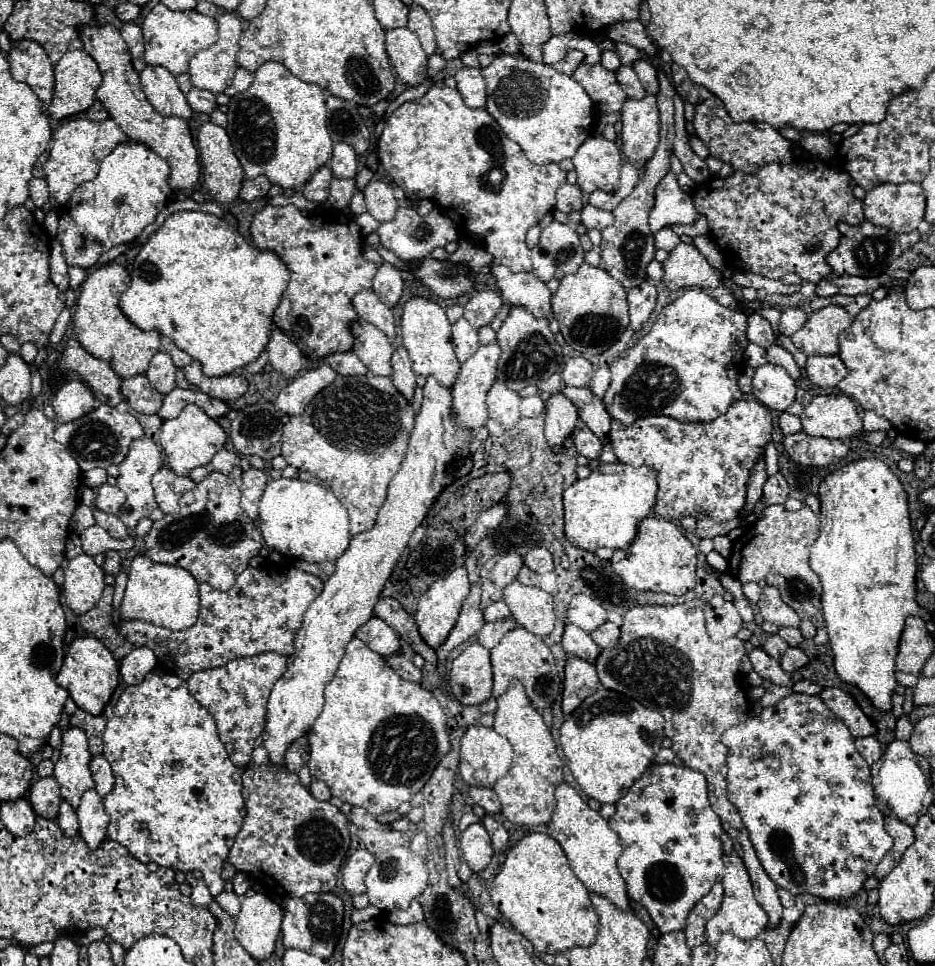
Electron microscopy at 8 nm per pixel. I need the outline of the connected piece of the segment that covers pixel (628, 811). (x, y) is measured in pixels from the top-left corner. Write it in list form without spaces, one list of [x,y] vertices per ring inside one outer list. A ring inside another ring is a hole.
[[[652,763],[616,803],[616,813],[608,819],[608,823],[620,835],[624,847],[618,857],[618,871],[626,881],[628,895],[648,909],[658,933],[682,931],[692,907],[724,877],[720,843],[722,823],[708,803],[708,779],[684,765]]]

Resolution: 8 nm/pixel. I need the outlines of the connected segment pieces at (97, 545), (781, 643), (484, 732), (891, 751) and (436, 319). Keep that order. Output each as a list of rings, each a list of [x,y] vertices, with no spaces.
[[[92,525],[82,533],[82,547],[84,553],[88,555],[98,555],[98,553],[108,553],[108,551],[122,551],[122,549],[132,549],[134,547],[134,537],[126,539],[116,539],[108,535],[106,529],[100,525]]]
[[[770,635],[766,641],[764,641],[764,651],[768,653],[768,655],[772,655],[774,659],[778,659],[790,645],[780,637],[780,635]]]
[[[470,725],[462,737],[460,773],[468,785],[492,787],[512,763],[512,745],[492,727]]]
[[[894,741],[890,743],[888,751],[884,753],[884,759],[900,759],[900,757],[908,757],[908,759],[916,759],[916,755],[910,749],[908,741]]]
[[[412,297],[402,307],[402,341],[410,353],[412,369],[420,375],[434,375],[442,385],[452,385],[458,375],[458,361],[454,357],[454,345],[450,343],[450,321],[444,309],[426,297]]]

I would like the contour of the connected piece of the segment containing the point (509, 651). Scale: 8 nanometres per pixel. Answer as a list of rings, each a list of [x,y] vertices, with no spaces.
[[[516,627],[508,631],[502,641],[490,651],[492,653],[492,671],[494,671],[494,697],[502,695],[506,691],[506,685],[510,685],[512,679],[520,679],[526,687],[528,697],[532,703],[542,709],[552,703],[552,699],[560,693],[560,675],[554,665],[554,657],[548,649],[548,645],[542,641],[542,637],[526,631],[524,627]]]

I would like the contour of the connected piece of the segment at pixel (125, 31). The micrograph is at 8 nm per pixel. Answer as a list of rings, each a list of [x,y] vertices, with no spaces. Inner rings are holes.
[[[124,23],[120,29],[124,41],[130,47],[130,53],[134,55],[134,67],[136,71],[142,71],[146,67],[142,55],[144,55],[144,37],[142,37],[142,27],[138,23]]]

